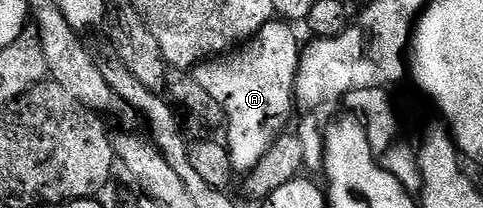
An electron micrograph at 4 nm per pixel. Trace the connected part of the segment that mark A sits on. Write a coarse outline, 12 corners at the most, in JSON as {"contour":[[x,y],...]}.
{"contour":[[264,24],[191,70],[246,175],[285,132],[301,42]]}

